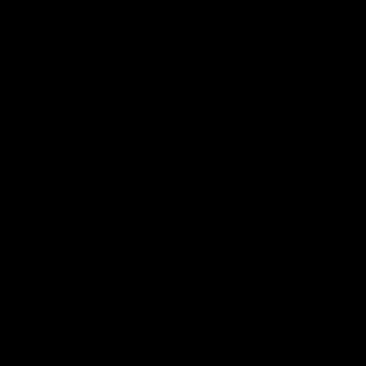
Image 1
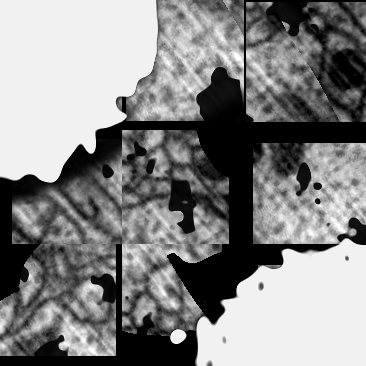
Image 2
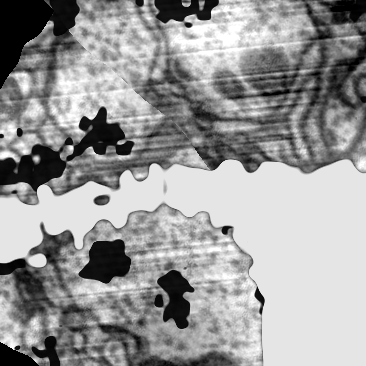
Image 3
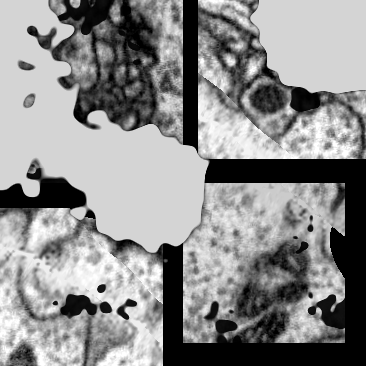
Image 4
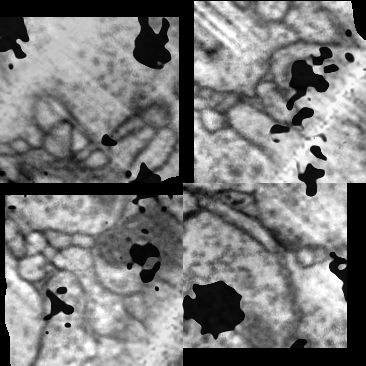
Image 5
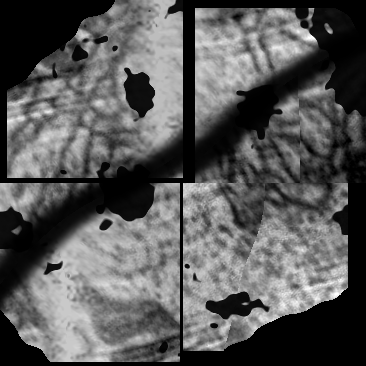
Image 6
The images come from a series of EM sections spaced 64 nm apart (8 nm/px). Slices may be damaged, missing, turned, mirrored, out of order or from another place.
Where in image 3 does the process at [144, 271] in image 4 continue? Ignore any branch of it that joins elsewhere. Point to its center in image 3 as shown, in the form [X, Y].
[115, 84]

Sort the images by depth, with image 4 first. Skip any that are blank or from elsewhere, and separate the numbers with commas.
4, 6, 3, 2, 5

